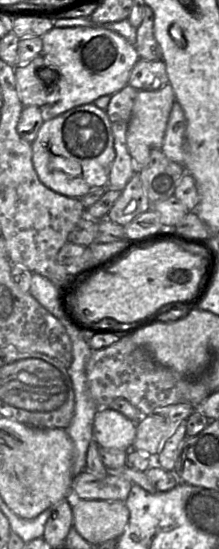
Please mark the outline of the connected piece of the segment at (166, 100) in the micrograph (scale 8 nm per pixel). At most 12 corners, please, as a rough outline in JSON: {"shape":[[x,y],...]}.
{"shape":[[138,91],[127,129],[137,168],[161,149],[175,95]]}

